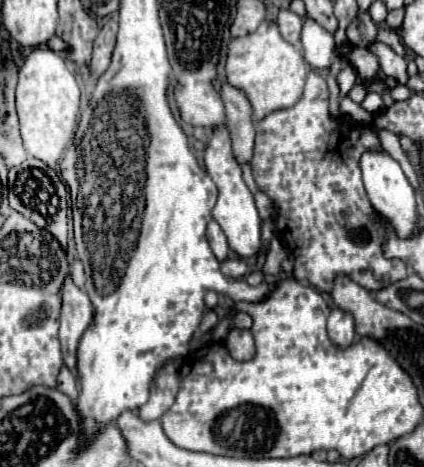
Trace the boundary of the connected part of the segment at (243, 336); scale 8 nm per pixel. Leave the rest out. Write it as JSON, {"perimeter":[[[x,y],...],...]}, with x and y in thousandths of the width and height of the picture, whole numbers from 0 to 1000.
{"perimeter":[[[542,704],[538,722],[528,726],[533,747],[557,773],[585,773],[599,764],[599,722],[585,704]]]}

